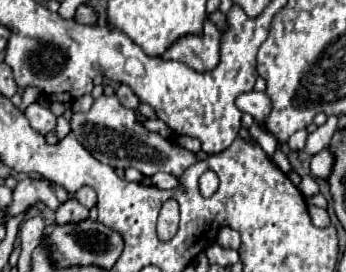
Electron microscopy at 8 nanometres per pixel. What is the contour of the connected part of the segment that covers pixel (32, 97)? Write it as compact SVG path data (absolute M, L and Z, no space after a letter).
M26 88L24 92L22 92L22 104L18 106L20 108L20 112L24 112L32 102L36 102L40 98L40 92L38 92L38 88Z

